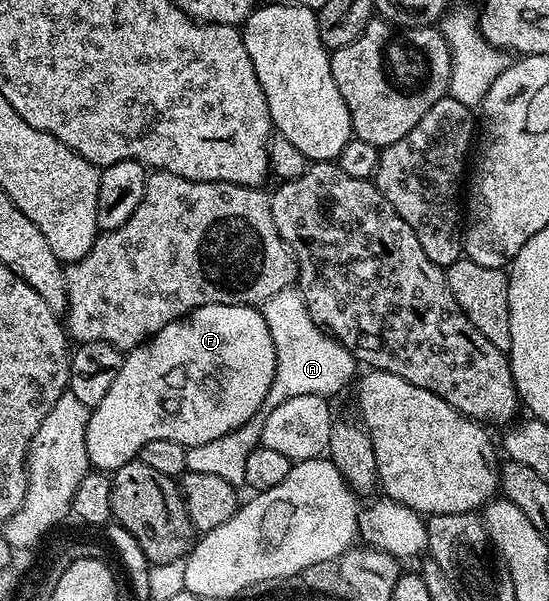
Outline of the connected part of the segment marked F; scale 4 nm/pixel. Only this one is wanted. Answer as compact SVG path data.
M205 304L201 308L197 308L193 312L189 312L185 317L178 318L176 322L165 324L165 328L161 328L155 335L153 335L153 337L147 339L144 345L137 346L133 350L126 351L123 363L121 364L121 372L117 372L117 380L113 380L113 384L109 388L109 392L105 392L105 397L101 400L101 404L94 406L88 416L88 428L85 432L85 448L88 450L88 460L90 465L99 472L113 472L117 468L124 466L127 462L136 461L139 457L139 453L141 452L141 448L145 448L145 444L149 444L149 440L177 440L177 444L190 448L201 445L202 442L205 441L205 436L218 436L221 434L226 434L229 429L229 423L227 423L227 421L229 421L230 418L239 418L238 420L251 420L256 417L255 413L257 413L259 409L261 409L260 411L264 409L267 401L267 393L269 392L269 388L273 384L274 379L275 349L273 348L273 336L269 336L269 324L265 324L262 309L253 306L234 306L233 304Z

